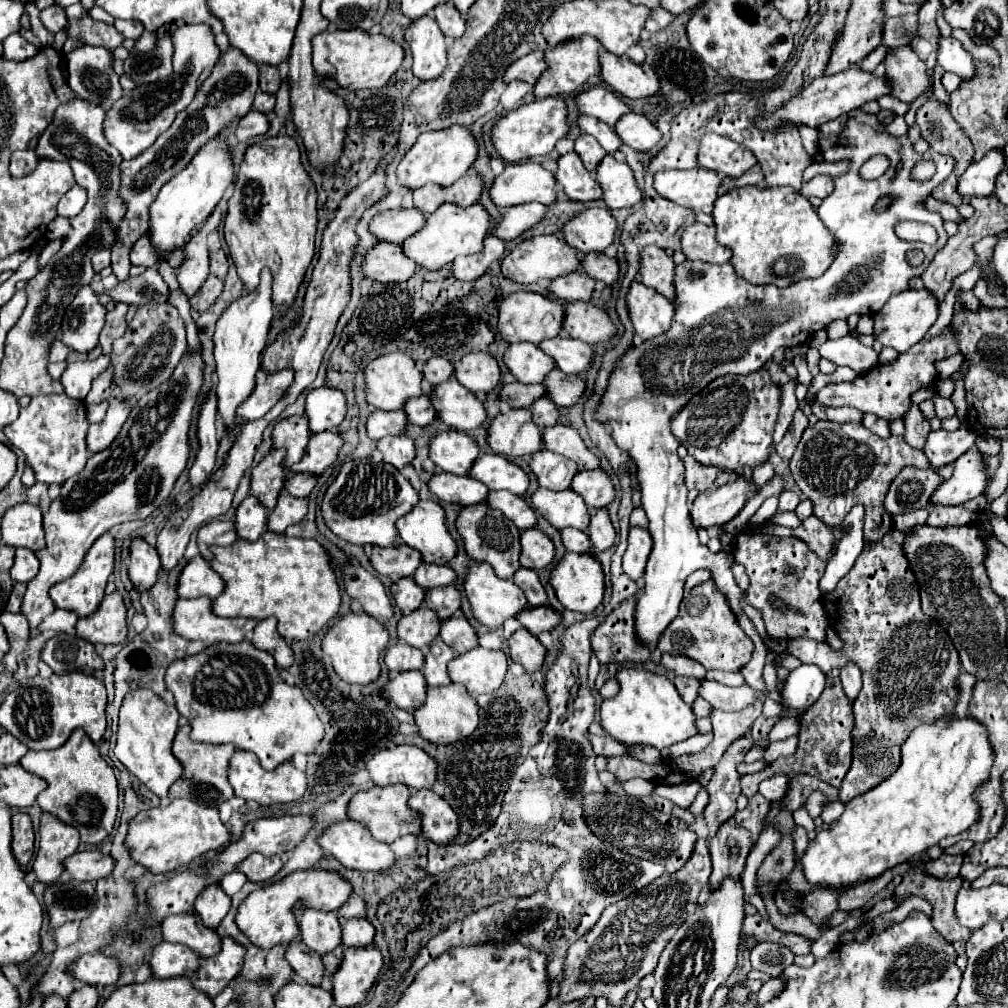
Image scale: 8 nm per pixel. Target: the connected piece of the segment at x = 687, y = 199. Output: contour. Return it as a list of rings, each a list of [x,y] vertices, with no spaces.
[[[705,168],[665,170],[655,174],[655,190],[671,202],[711,214],[721,190],[721,178]]]

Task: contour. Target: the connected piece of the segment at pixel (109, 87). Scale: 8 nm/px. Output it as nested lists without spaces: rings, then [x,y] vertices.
[[[85,44],[83,48],[77,48],[69,54],[65,54],[65,72],[67,72],[67,82],[73,88],[73,92],[77,94],[77,98],[81,98],[89,104],[99,104],[105,112],[109,112],[113,108],[113,104],[123,96],[123,88],[111,68],[111,54],[107,48],[97,48],[97,46]]]

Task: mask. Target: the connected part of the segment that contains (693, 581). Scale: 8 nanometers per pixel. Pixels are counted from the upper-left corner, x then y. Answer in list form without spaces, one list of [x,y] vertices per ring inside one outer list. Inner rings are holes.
[[[697,570],[697,572],[693,572],[693,574],[687,578],[685,588],[687,588],[687,590],[691,590],[693,586],[697,586],[697,584],[701,584],[701,582],[709,580],[709,578],[711,578],[711,572],[709,572],[709,570]]]

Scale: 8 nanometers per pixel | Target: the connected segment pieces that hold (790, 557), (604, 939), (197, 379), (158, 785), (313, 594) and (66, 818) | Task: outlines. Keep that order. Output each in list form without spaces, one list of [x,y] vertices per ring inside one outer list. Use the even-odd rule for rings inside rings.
[[[745,530],[741,534],[737,534],[735,546],[731,550],[733,560],[741,566],[745,566],[751,584],[749,590],[745,594],[745,600],[759,608],[763,612],[763,622],[765,628],[771,636],[775,638],[811,638],[811,640],[825,640],[825,632],[827,632],[827,618],[823,610],[807,610],[809,608],[809,584],[803,578],[803,564],[807,562],[807,546],[803,540],[787,536],[787,538],[777,538],[777,536],[769,536],[763,534],[759,530]],[[777,596],[779,600],[783,600],[787,604],[787,608],[779,614],[777,608],[771,606],[769,598]]]
[[[699,838],[691,858],[687,860],[687,864],[681,870],[677,870],[675,874],[663,874],[663,876],[655,878],[651,884],[647,884],[645,888],[607,906],[603,910],[601,918],[597,920],[597,924],[589,932],[585,932],[577,942],[573,942],[573,946],[569,946],[569,950],[567,950],[565,980],[561,982],[561,994],[559,994],[561,1000],[569,1002],[569,1000],[581,1000],[581,998],[589,998],[589,996],[607,996],[611,1004],[621,1006],[627,990],[635,988],[645,974],[651,974],[655,970],[663,948],[667,946],[667,942],[673,938],[673,934],[679,928],[679,920],[683,924],[689,916],[689,910],[695,910],[697,896],[699,896],[701,888],[707,884],[709,874],[711,874],[709,848],[707,848],[707,842],[703,838]]]
[[[187,350],[169,380],[163,382],[159,390],[145,394],[133,406],[113,444],[91,454],[85,470],[61,486],[61,496],[51,502],[43,516],[47,548],[37,552],[41,562],[39,574],[27,584],[23,596],[23,614],[27,616],[31,630],[37,630],[41,620],[55,610],[49,588],[71,578],[79,570],[91,544],[103,532],[127,520],[145,520],[171,496],[171,490],[189,460],[189,426],[203,386],[203,372],[205,362],[201,350]]]
[[[135,690],[129,698],[125,698],[119,710],[119,732],[113,752],[119,762],[159,798],[167,798],[171,784],[183,774],[183,764],[171,752],[177,732],[177,718],[177,708],[173,704],[165,704],[165,700],[157,698],[151,690]]]
[[[265,532],[261,540],[237,540],[233,546],[219,548],[213,546],[215,558],[211,560],[211,568],[225,580],[225,592],[213,600],[213,612],[223,618],[255,618],[263,620],[269,616],[277,618],[277,630],[283,638],[289,640],[307,640],[313,638],[319,630],[323,630],[337,614],[341,606],[341,588],[337,584],[337,574],[331,566],[329,552],[317,542],[307,538],[289,538],[285,534]]]
[[[73,730],[69,742],[57,750],[27,752],[21,766],[49,784],[47,790],[37,796],[41,810],[77,828],[81,842],[101,844],[111,834],[117,816],[117,778],[109,764],[101,758],[99,748],[83,730]]]

